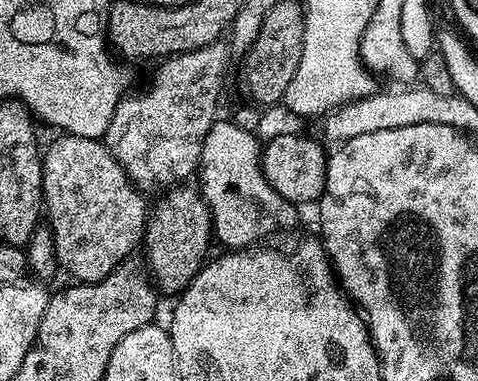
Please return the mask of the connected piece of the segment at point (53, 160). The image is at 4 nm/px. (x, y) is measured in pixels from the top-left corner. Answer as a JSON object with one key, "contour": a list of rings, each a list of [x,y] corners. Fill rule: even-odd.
{"contour":[[[61,134],[57,139],[50,144],[49,147],[44,147],[43,161],[41,164],[41,196],[43,199],[43,214],[47,219],[47,225],[54,238],[54,252],[56,261],[59,266],[62,266],[67,273],[70,274],[70,279],[82,282],[102,282],[108,274],[113,273],[117,269],[120,262],[126,261],[130,257],[129,254],[133,249],[138,249],[139,243],[145,236],[145,221],[149,218],[151,209],[150,203],[145,203],[146,195],[138,190],[137,185],[127,176],[127,172],[123,172],[123,168],[119,164],[119,160],[115,160],[115,156],[111,156],[111,152],[106,148],[104,141],[95,138],[84,138],[83,136],[75,136],[74,134]]]}

